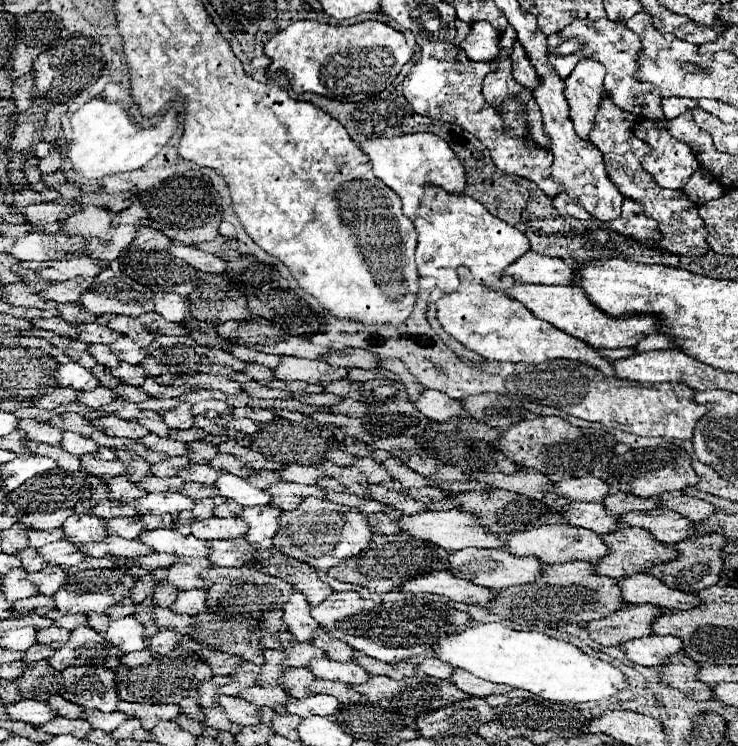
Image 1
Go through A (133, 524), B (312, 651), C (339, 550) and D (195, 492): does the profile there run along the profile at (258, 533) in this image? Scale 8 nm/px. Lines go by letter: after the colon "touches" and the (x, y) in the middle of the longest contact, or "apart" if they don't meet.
A: apart
B: apart
C: touches (279, 524)
D: apart

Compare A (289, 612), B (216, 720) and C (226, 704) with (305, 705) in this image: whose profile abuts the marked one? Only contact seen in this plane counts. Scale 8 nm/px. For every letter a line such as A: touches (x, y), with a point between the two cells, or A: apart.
A: apart
B: apart
C: apart

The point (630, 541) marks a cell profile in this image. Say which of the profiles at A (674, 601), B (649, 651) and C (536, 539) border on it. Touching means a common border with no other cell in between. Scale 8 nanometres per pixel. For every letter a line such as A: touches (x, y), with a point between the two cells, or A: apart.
A: touches (631, 575)
B: apart
C: touches (606, 547)

